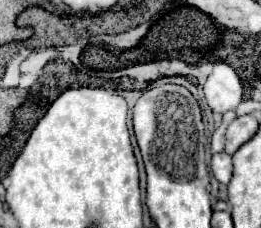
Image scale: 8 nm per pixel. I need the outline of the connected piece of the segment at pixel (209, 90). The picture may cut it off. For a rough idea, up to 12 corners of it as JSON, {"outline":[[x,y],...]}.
{"outline":[[219,61],[203,87],[215,113],[239,105],[243,87],[231,65]]}

